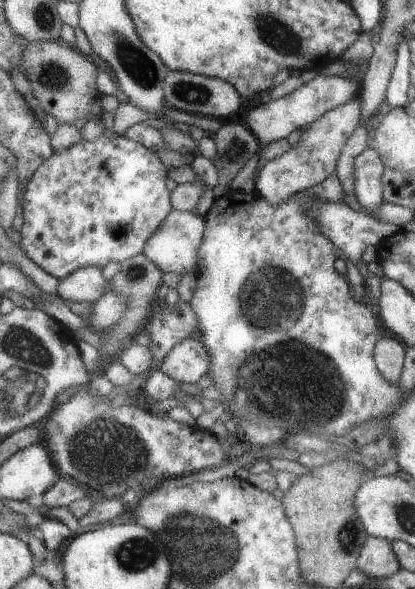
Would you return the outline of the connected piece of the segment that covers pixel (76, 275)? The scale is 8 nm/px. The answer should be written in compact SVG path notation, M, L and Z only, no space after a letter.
M96 266L78 268L66 278L60 279L57 295L64 301L92 306L108 290L108 281L102 272L103 268Z

